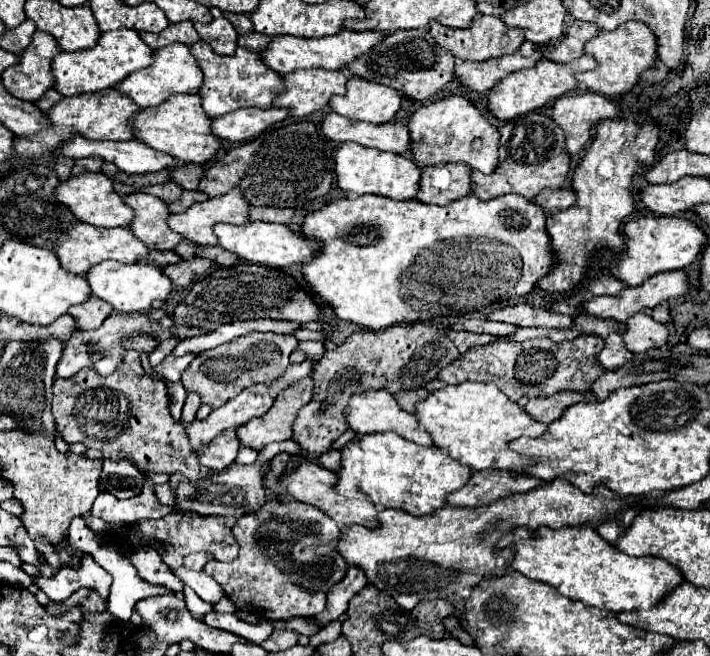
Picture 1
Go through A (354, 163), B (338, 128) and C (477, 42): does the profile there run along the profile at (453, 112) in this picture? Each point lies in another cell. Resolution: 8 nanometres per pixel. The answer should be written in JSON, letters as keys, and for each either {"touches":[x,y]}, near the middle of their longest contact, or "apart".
{"A":{"touches":[415,163]},"B":{"touches":[409,138]},"C":"apart"}

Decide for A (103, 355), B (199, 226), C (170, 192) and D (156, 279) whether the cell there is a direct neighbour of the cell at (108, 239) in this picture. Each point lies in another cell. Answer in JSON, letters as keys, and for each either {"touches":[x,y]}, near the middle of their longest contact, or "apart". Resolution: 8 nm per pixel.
{"A":"apart","B":"apart","C":"apart","D":{"touches":[110,259]}}

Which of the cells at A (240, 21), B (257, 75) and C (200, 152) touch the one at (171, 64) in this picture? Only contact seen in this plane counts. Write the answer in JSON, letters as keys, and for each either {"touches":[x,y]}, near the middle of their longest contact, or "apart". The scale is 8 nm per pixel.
{"A":"apart","B":{"touches":[199,68]},"C":{"touches":[167,98]}}

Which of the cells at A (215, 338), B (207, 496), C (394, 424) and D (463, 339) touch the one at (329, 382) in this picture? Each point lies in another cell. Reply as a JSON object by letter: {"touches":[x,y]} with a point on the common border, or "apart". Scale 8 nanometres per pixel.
{"A":"apart","B":{"touches":[307,451]},"C":{"touches":[358,392]},"D":{"touches":[453,343]}}

